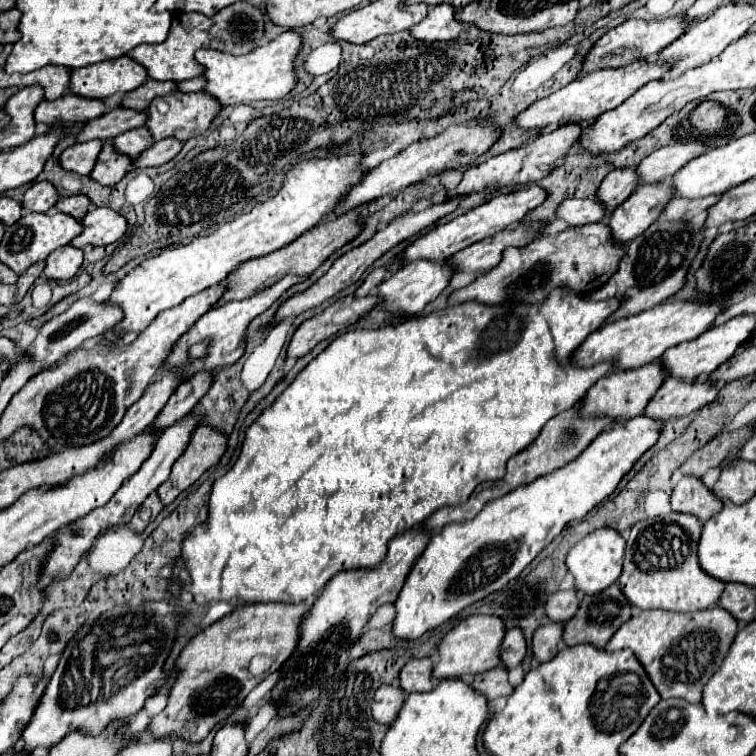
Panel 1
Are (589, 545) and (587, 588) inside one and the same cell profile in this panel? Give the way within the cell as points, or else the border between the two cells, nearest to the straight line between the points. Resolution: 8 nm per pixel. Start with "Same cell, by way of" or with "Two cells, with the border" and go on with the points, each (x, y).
Same cell, by way of (577, 565)

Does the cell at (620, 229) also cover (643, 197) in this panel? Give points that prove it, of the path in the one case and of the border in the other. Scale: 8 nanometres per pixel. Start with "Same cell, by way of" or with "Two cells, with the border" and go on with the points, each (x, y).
Same cell, by way of (624, 230)

